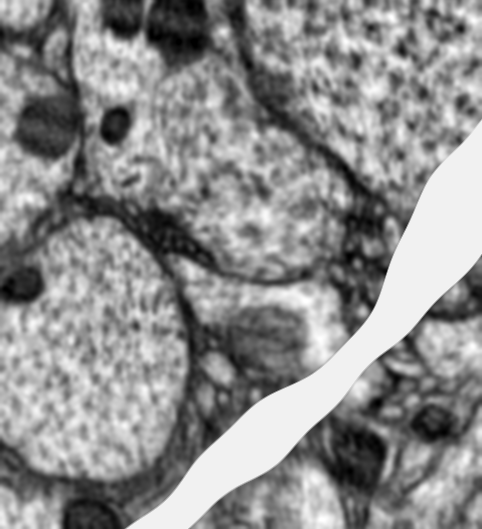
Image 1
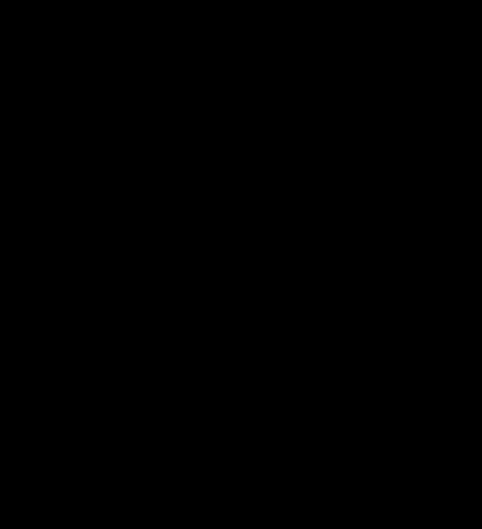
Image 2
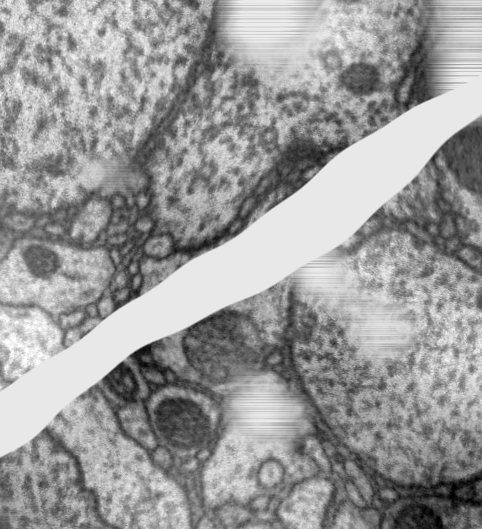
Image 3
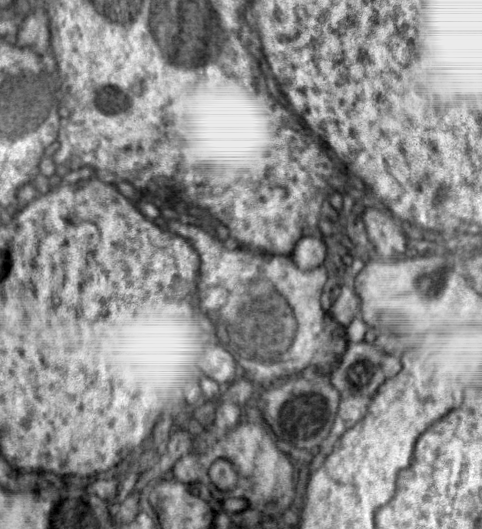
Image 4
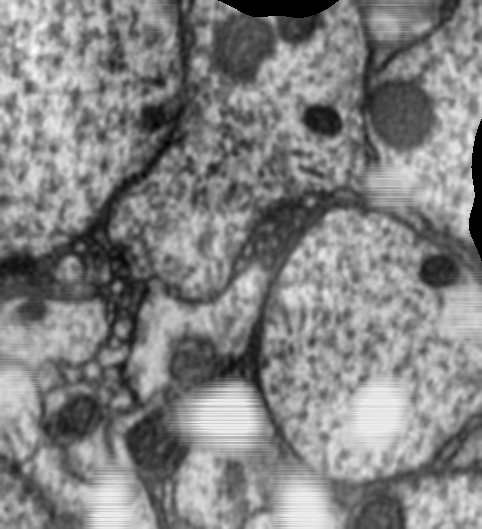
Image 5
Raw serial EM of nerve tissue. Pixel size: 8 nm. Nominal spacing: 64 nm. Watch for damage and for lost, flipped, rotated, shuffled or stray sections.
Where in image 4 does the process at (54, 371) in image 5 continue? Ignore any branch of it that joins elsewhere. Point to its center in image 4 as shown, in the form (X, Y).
(387, 344)

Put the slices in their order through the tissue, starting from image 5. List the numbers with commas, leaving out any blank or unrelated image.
5, 1, 3, 4

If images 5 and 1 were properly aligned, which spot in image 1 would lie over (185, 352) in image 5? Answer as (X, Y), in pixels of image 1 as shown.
(277, 326)

